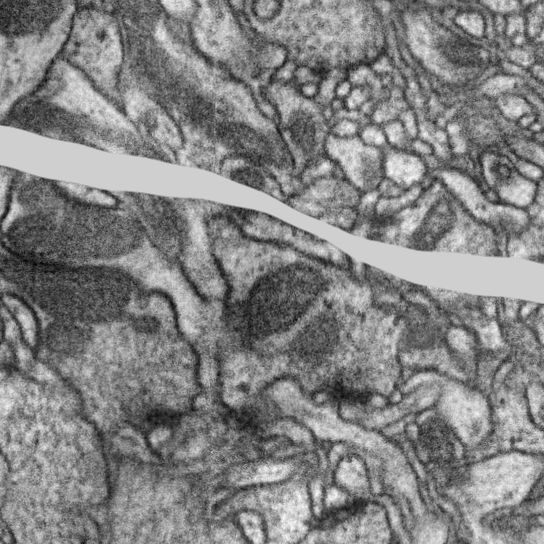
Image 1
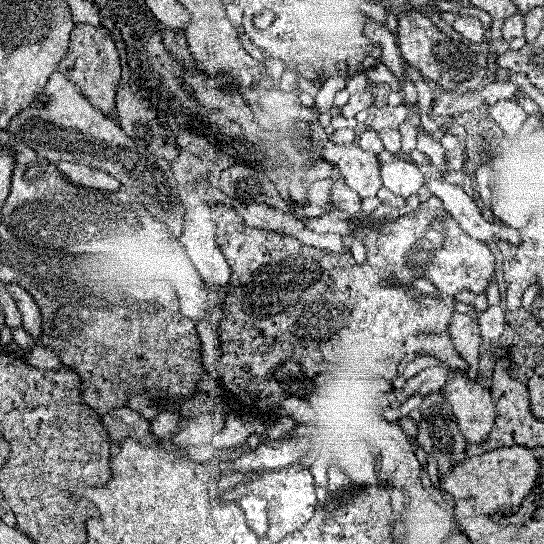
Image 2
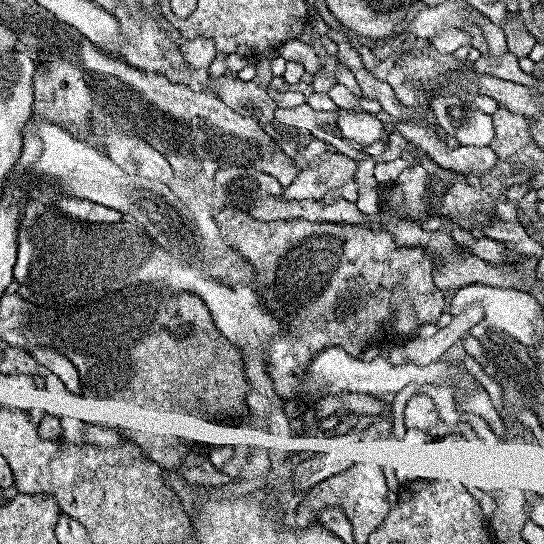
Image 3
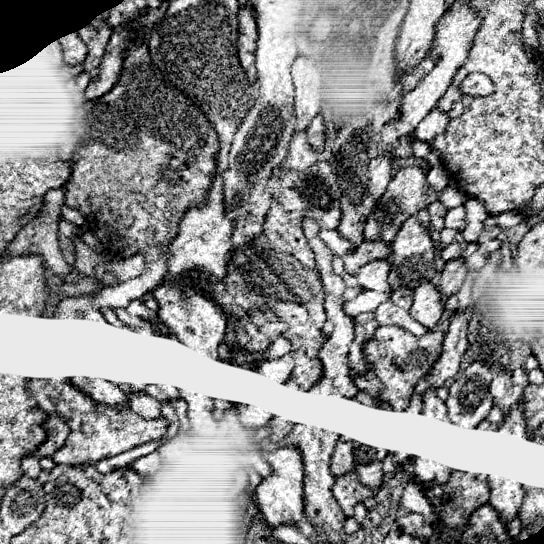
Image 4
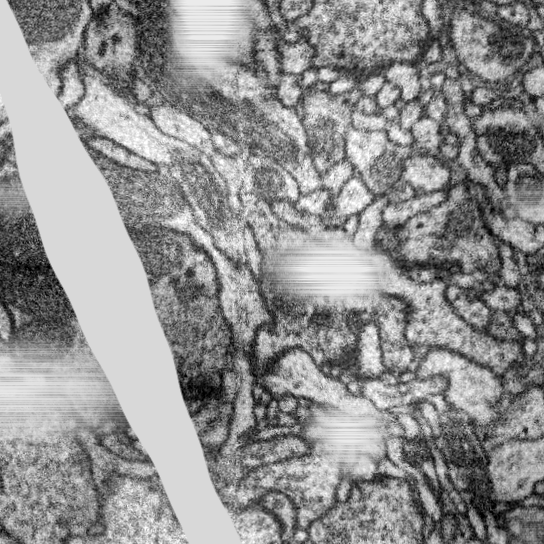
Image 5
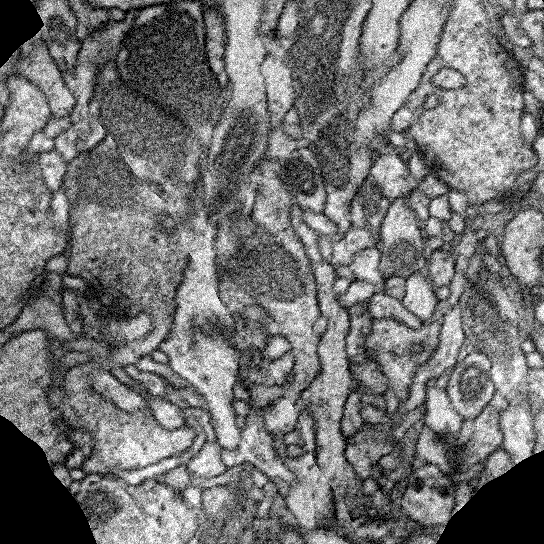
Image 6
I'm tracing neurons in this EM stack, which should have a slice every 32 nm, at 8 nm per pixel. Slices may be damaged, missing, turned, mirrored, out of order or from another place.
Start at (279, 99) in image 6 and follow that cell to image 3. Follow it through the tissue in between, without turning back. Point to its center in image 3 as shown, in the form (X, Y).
(134, 155)

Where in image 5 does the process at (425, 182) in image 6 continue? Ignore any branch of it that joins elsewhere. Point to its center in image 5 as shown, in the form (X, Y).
(373, 85)

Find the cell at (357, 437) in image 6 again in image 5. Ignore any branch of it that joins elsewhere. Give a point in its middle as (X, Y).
(501, 327)

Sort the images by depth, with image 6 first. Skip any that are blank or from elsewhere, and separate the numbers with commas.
6, 4, 5, 3, 1, 2

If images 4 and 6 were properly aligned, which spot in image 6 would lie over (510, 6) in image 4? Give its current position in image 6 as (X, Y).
(472, 0)

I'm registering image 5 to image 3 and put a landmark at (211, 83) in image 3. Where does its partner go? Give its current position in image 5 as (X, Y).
(297, 89)

